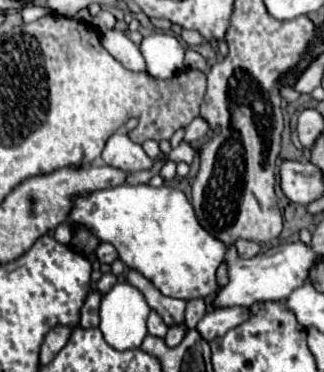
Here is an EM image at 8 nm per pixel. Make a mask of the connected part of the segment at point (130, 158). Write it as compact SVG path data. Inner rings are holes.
M113 134L101 154L105 164L119 168L123 172L139 172L153 168L153 160L143 152L143 148L127 138L127 134Z

